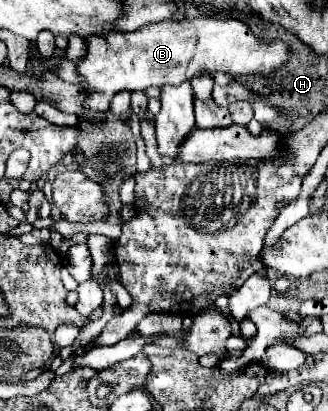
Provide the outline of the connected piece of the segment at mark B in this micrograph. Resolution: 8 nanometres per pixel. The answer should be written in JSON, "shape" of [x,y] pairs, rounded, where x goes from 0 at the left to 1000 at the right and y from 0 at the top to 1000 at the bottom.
{"shape":[[[564,46],[546,56],[485,51],[418,75],[345,75],[265,95],[265,134],[235,153],[235,173],[265,192],[265,265],[326,270],[351,226],[442,221],[448,212],[497,212],[509,202],[558,202],[607,178],[704,178],[820,187],[881,148],[887,119],[869,100],[802,100],[729,46]]]}

